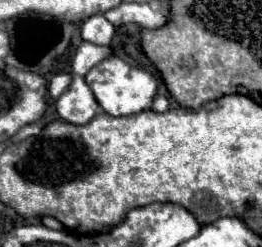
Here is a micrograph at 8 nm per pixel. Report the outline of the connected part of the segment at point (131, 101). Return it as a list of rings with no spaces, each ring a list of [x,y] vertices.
[[[109,57],[103,63],[99,63],[97,67],[93,67],[87,75],[85,75],[87,85],[91,87],[91,91],[95,93],[99,105],[103,107],[105,113],[109,115],[135,115],[141,113],[145,109],[151,107],[155,95],[157,95],[157,79],[137,67],[127,65],[125,61],[121,61],[119,57]]]

